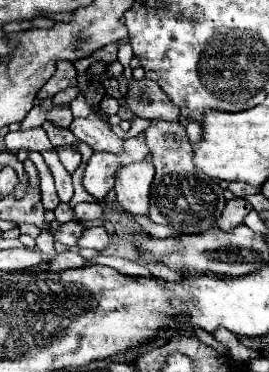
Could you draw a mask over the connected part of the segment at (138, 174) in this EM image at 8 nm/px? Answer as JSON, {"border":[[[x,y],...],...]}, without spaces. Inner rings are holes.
{"border":[[[150,161],[130,163],[116,173],[116,201],[130,213],[150,217],[150,185],[154,179],[154,165]]]}

